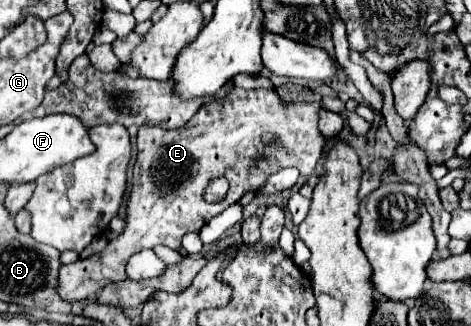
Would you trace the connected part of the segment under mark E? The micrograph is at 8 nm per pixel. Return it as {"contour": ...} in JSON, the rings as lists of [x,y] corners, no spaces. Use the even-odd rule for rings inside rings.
{"contour":[[[234,87],[226,97],[208,101],[198,109],[194,119],[186,123],[180,129],[164,131],[160,127],[140,127],[138,131],[138,159],[134,165],[134,179],[132,179],[132,191],[128,199],[128,217],[126,217],[126,229],[120,237],[112,239],[108,247],[102,253],[96,253],[84,261],[76,261],[70,265],[62,265],[58,273],[58,285],[56,291],[60,299],[64,301],[82,301],[82,299],[94,299],[96,293],[114,281],[124,281],[128,279],[126,275],[126,263],[128,259],[142,251],[142,249],[152,249],[154,245],[162,243],[170,249],[180,247],[180,239],[188,231],[200,231],[212,217],[222,213],[226,207],[232,203],[238,203],[240,197],[248,191],[256,191],[266,179],[284,169],[284,167],[296,167],[302,177],[308,177],[324,149],[324,135],[318,131],[318,109],[320,103],[292,103],[284,105],[282,99],[274,89],[238,89]],[[262,133],[272,133],[274,141],[264,143]],[[224,175],[230,183],[230,191],[222,203],[216,205],[200,205],[202,193],[206,185],[218,177]]]}

